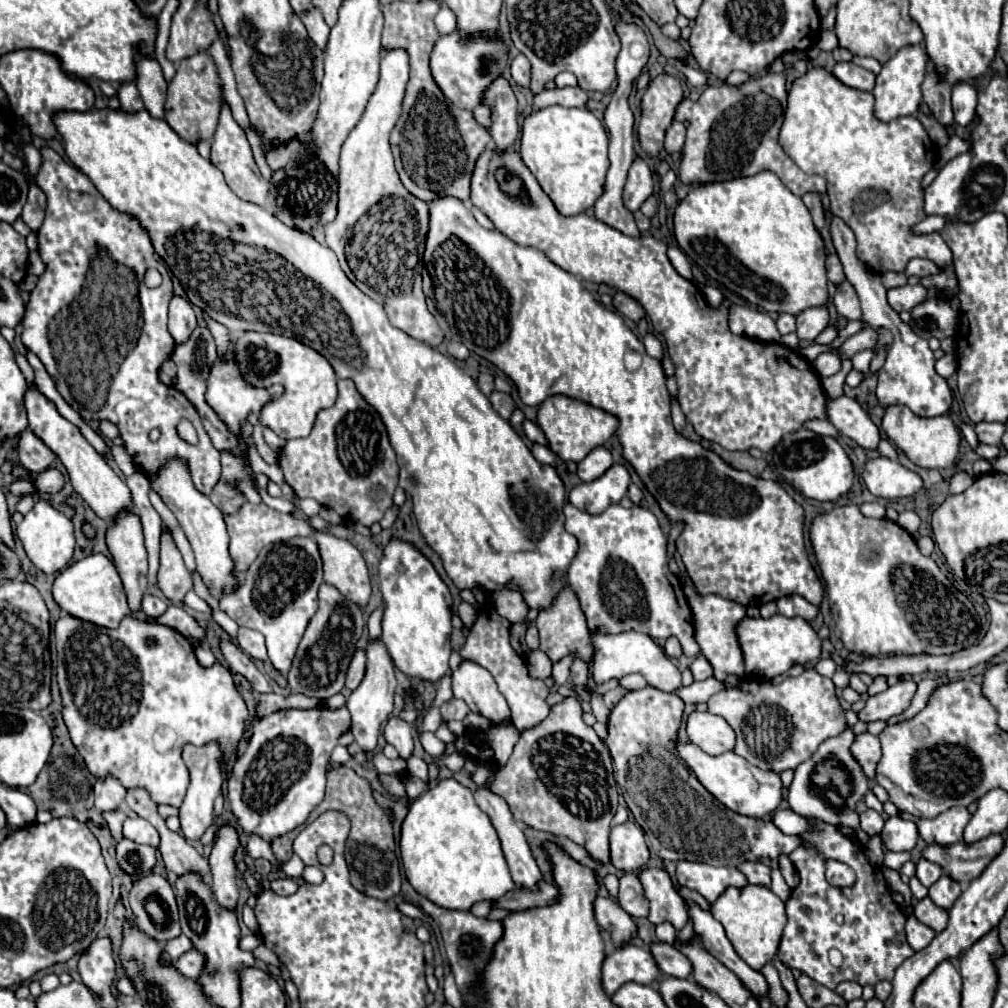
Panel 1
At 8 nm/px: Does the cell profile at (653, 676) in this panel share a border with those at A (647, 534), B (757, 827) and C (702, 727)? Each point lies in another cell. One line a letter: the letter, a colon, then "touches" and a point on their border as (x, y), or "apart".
A: touches (628, 630)
B: touches (660, 689)
C: apart

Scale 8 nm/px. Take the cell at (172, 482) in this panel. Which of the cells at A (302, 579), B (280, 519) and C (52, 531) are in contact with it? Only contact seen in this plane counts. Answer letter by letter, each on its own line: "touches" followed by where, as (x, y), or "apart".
A: touches (230, 593)
B: touches (228, 544)
C: apart

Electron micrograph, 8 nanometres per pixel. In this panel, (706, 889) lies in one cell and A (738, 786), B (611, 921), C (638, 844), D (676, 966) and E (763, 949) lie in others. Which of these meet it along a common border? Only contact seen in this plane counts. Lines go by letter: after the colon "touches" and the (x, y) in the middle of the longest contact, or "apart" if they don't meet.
A: apart
B: apart
C: apart
D: apart
E: touches (726, 888)

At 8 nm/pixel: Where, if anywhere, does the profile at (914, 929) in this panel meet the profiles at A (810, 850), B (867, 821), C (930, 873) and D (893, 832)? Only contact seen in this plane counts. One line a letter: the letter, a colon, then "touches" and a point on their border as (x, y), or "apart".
A: touches (906, 937)
B: apart
C: apart
D: apart

